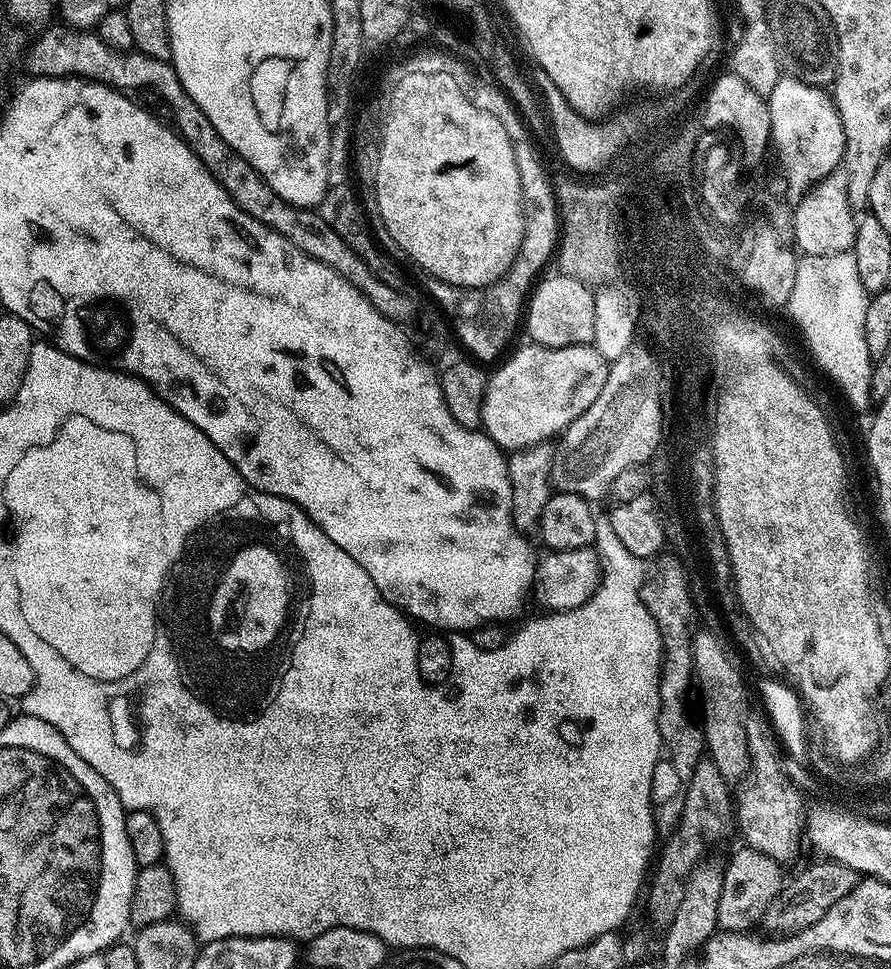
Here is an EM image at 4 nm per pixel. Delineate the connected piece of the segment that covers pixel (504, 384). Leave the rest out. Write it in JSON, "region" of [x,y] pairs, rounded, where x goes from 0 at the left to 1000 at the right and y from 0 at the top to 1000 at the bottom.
{"region":[[[593,353],[589,359],[572,367],[557,385],[551,385],[540,421],[542,445],[571,467],[618,453],[624,438],[643,438],[664,418],[667,411],[676,407],[676,398],[682,393],[685,374],[664,355],[611,359]]]}

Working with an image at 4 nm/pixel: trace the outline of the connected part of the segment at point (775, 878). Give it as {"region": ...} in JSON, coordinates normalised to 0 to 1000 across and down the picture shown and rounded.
{"region":[[[841,875],[831,876],[818,885],[817,892],[811,893],[810,924],[806,926],[805,959],[809,962],[838,963],[856,950],[864,931],[875,922],[878,907],[877,895],[863,883]]]}

